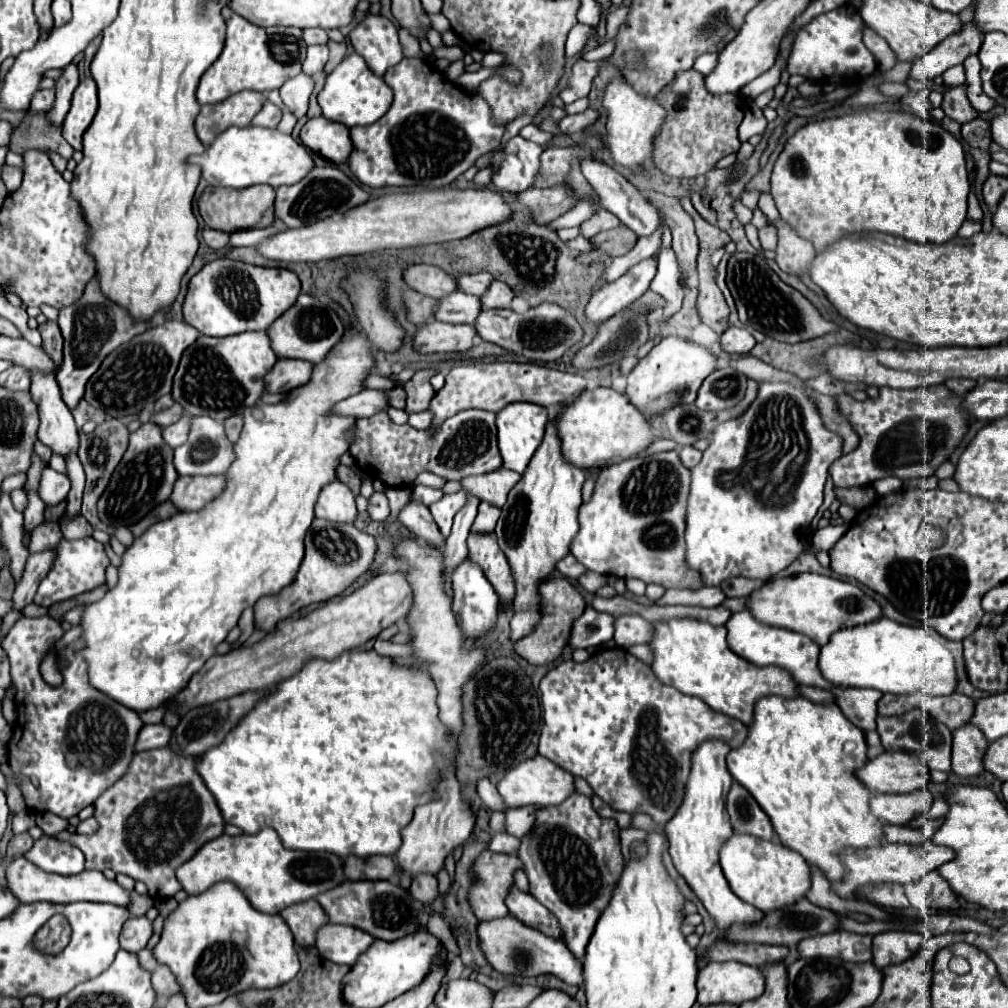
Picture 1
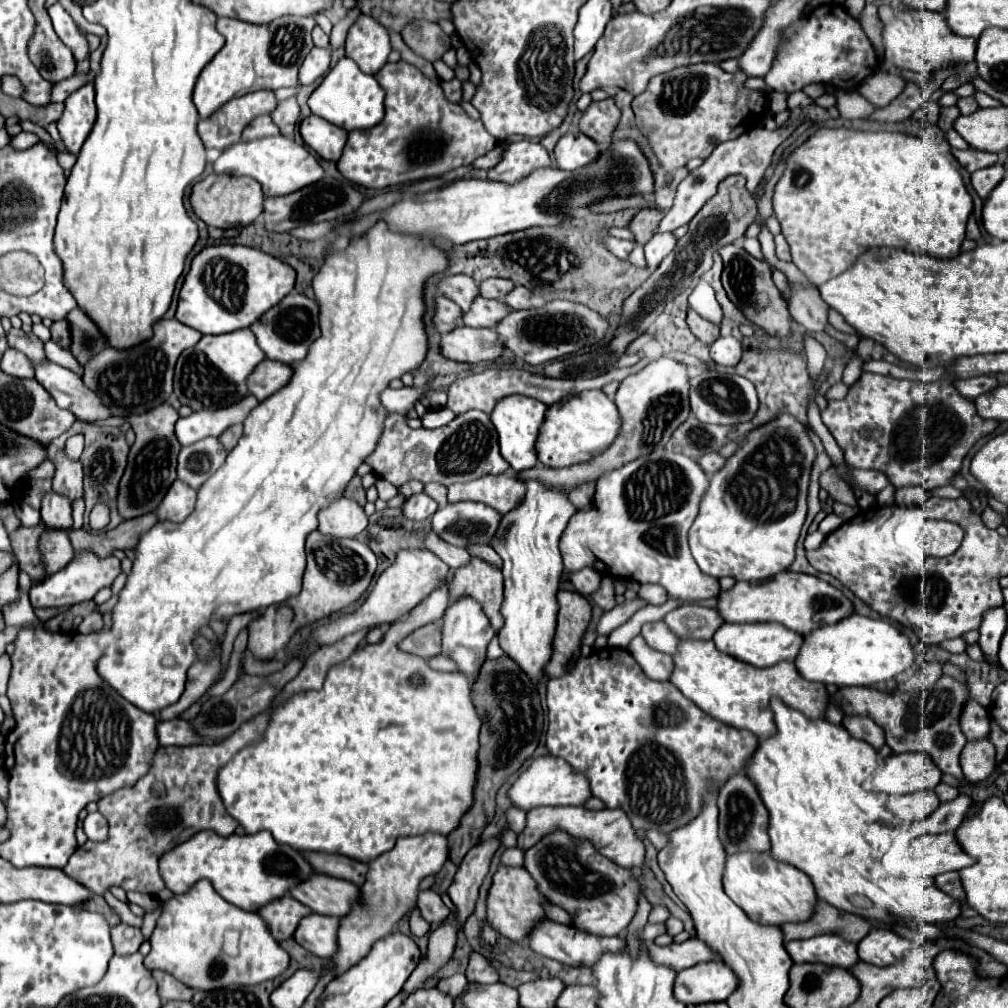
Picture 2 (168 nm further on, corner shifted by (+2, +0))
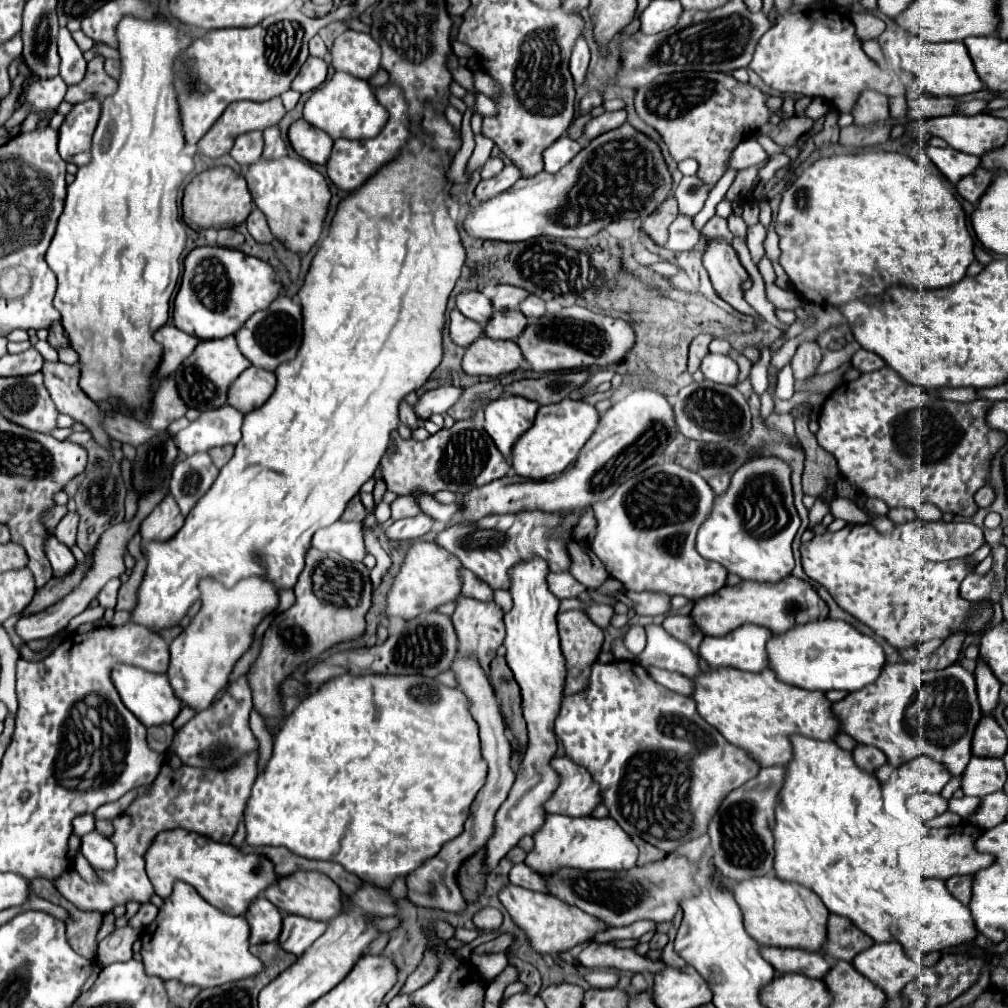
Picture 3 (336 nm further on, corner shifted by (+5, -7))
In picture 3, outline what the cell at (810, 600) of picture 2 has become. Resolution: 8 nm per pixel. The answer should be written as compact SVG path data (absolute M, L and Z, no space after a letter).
M786 576L776 584L744 580L738 584L738 588L724 586L722 590L706 598L698 598L690 612L694 624L698 624L700 632L706 636L724 636L742 624L758 624L770 628L776 634L782 634L790 630L794 624L822 620L826 616L828 616L828 606L824 604L824 600L816 594L816 590L806 580L800 580L796 576Z

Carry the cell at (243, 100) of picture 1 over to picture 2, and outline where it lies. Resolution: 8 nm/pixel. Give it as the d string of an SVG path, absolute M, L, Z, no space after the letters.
M253 91L249 95L227 101L211 117L199 119L197 131L207 149L223 149L241 141L241 131L257 117L273 111L277 105L273 91Z

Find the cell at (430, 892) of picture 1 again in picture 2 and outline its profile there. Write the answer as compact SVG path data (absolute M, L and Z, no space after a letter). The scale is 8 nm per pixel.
M431 889L419 891L417 907L419 907L423 919L429 921L429 923L441 925L441 923L447 919L447 915L449 915L449 909L443 905L441 897L439 897L435 891L431 891Z

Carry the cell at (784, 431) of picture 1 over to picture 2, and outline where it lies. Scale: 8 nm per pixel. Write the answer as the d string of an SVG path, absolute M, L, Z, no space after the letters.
M781 413L745 433L739 439L737 451L711 475L699 515L689 529L689 549L699 569L715 579L733 577L737 581L761 581L785 571L795 559L795 543L807 517L809 477L815 459L817 451L809 437L809 429L791 413Z

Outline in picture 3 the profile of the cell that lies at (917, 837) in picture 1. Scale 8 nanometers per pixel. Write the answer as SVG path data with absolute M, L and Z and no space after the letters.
M964 796L964 798L960 798L960 800L952 798L948 810L950 810L950 812L956 812L962 820L968 820L968 818L978 810L980 802L982 802L982 798L970 798L970 796Z

